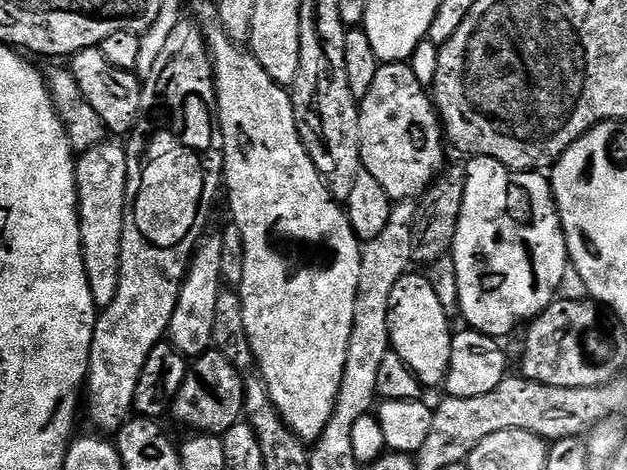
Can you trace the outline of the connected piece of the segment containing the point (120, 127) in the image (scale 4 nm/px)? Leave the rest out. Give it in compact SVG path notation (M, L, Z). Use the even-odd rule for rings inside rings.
M102 47L86 48L76 52L70 57L69 67L73 78L77 78L77 86L81 86L81 94L85 94L85 102L101 114L101 122L105 122L108 133L126 137L139 123L141 110L141 94L143 93L143 80L135 72L121 70L105 58Z

